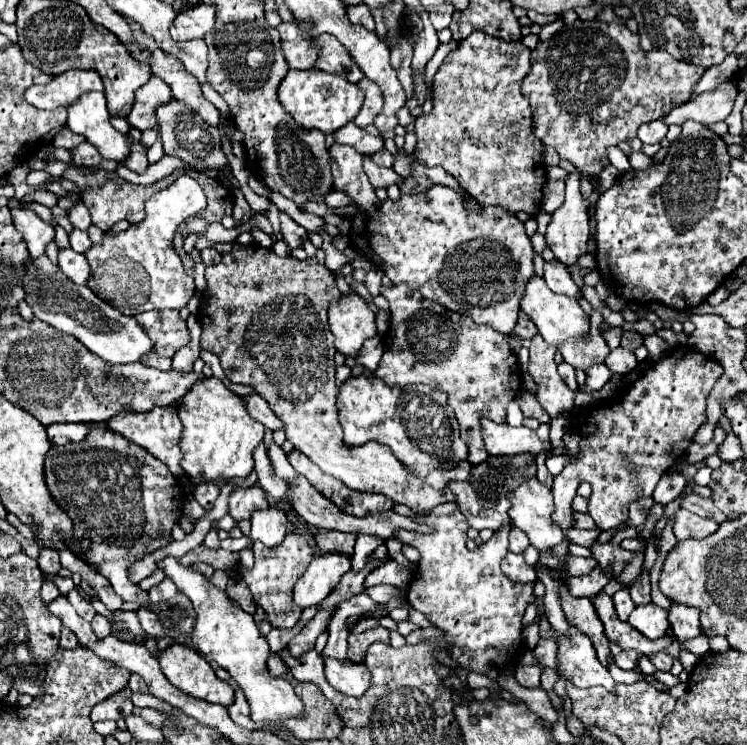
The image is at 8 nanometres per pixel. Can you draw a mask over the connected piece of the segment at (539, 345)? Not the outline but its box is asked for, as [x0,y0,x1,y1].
[527,334,573,418]

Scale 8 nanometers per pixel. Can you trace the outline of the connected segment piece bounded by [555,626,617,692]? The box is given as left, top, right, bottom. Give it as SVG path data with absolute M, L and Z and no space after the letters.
M571 626L571 634L559 634L559 632L555 632L555 636L557 636L557 644L559 644L559 666L557 666L557 672L561 676L565 676L567 680L571 680L579 688L603 686L605 690L615 692L617 684L613 682L609 670L595 658L595 648L591 646L591 640L585 634L575 632L573 626Z

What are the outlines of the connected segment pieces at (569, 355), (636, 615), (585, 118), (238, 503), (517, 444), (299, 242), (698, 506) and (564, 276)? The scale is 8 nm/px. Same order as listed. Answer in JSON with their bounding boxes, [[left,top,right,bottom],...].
[[559,309,611,370],[629,604,669,640],[521,20,703,176],[229,484,269,520],[483,418,553,456],[281,212,315,256],[681,494,727,524],[545,262,581,298]]

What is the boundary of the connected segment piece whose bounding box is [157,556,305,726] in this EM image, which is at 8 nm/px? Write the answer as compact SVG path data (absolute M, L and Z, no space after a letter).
M167 556L157 566L193 602L193 608L197 612L197 622L191 634L193 646L207 662L217 662L239 684L239 688L245 692L245 698L251 706L251 720L253 722L275 722L283 726L283 722L289 718L303 718L305 716L303 700L295 694L293 686L287 680L271 676L267 670L267 658L271 650L269 650L267 638L259 632L253 616L241 610L237 602L229 600L225 592L217 590L199 572L193 572L181 566L177 558Z

